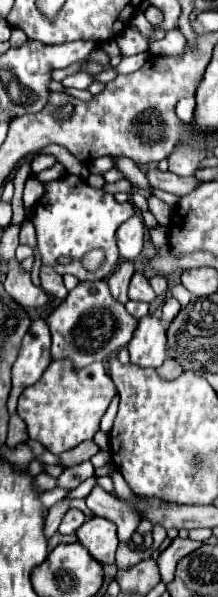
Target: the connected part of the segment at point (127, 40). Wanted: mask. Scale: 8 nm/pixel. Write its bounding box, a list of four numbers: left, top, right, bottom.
[115,28,149,56]

